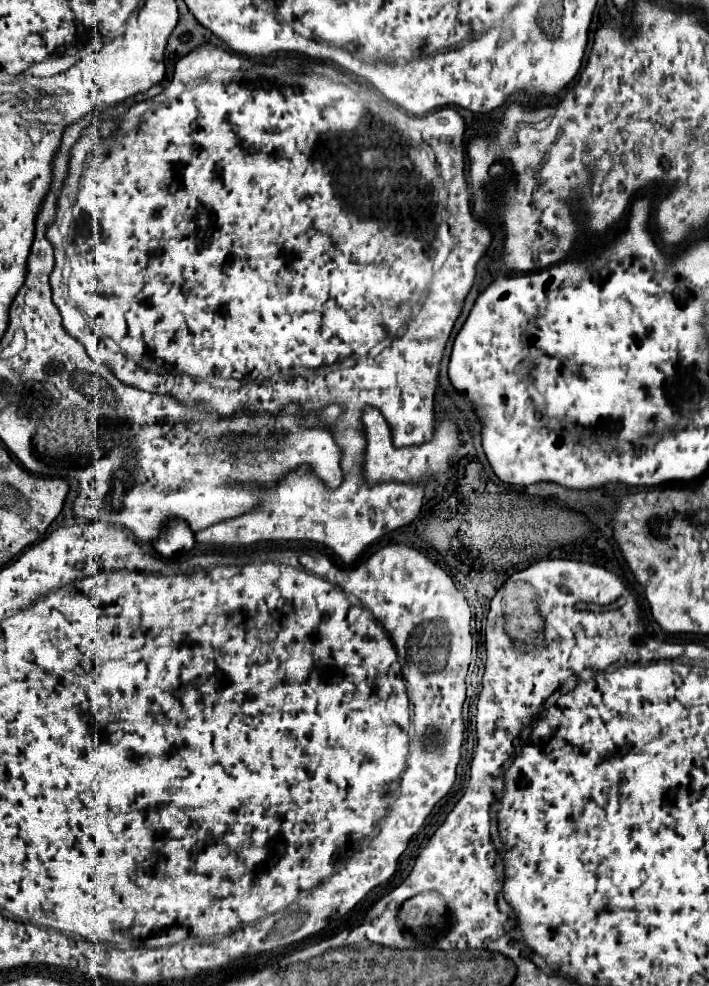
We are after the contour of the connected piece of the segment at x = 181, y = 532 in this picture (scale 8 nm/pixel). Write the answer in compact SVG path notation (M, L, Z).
M170 521L168 531L164 533L164 539L158 539L154 543L154 549L162 557L170 559L180 551L190 551L194 545L196 545L196 539L194 539L194 533L188 531L188 525L184 521Z

